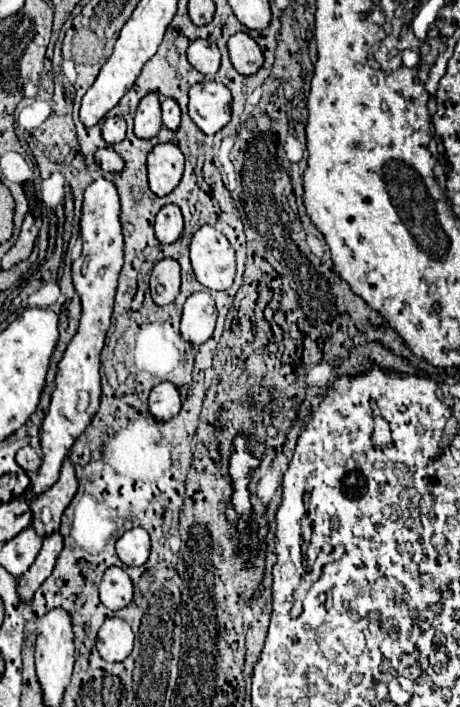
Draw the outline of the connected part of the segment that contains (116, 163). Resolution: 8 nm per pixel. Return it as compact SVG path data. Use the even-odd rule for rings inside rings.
M108 146L108 148L100 148L96 154L94 154L94 160L96 164L104 170L104 172L120 172L124 168L124 160Z

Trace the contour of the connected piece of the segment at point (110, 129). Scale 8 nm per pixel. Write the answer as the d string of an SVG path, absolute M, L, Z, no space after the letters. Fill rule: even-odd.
M106 118L102 124L102 138L106 144L116 144L126 138L126 122L122 118Z

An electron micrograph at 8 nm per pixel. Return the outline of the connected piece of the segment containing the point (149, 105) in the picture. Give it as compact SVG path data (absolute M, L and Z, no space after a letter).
M146 94L134 116L134 134L142 140L154 138L162 128L160 102L156 94Z

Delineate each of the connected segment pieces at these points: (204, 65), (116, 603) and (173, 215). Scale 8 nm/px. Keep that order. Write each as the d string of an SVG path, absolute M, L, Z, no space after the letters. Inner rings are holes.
M194 40L186 50L188 62L202 74L214 76L220 68L220 50L212 40Z
M118 566L108 568L100 582L100 602L110 610L120 610L128 606L130 600L132 600L132 582L128 574Z
M174 204L164 206L156 214L154 230L156 230L156 238L162 244L172 244L172 242L180 240L180 234L182 234L182 212L180 212L180 208Z

